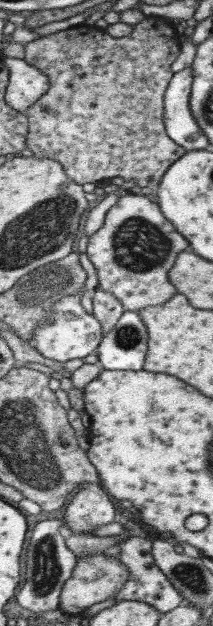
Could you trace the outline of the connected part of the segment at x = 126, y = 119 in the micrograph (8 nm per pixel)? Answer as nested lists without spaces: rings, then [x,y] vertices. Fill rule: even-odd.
[[[155,16],[144,17],[140,23],[132,27],[132,32],[128,36],[124,36],[124,38],[110,37],[110,35],[106,35],[106,33],[94,26],[87,27],[85,24],[79,24],[78,26],[73,26],[48,36],[42,36],[35,41],[24,44],[24,62],[34,68],[38,68],[48,80],[48,89],[45,94],[25,111],[25,116],[27,117],[25,147],[36,158],[49,157],[50,159],[55,159],[62,166],[63,172],[80,186],[83,183],[97,183],[103,179],[121,177],[125,181],[135,179],[140,186],[156,189],[157,183],[160,181],[166,168],[186,152],[183,147],[172,142],[170,137],[166,136],[163,124],[163,93],[169,79],[173,76],[169,71],[169,66],[178,56],[179,45],[178,35],[170,22]]]

